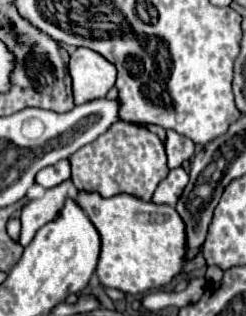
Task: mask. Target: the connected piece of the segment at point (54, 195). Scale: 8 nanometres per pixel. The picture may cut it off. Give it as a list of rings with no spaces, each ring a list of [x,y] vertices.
[[[65,180],[63,184],[59,186],[53,186],[45,192],[43,198],[39,200],[31,200],[25,208],[23,208],[23,214],[21,214],[21,238],[19,238],[19,244],[21,246],[27,246],[35,232],[45,226],[47,222],[51,222],[55,218],[55,214],[61,210],[61,206],[65,204],[67,196],[69,196],[69,190],[73,188],[73,194],[75,194],[75,186],[71,180]]]

